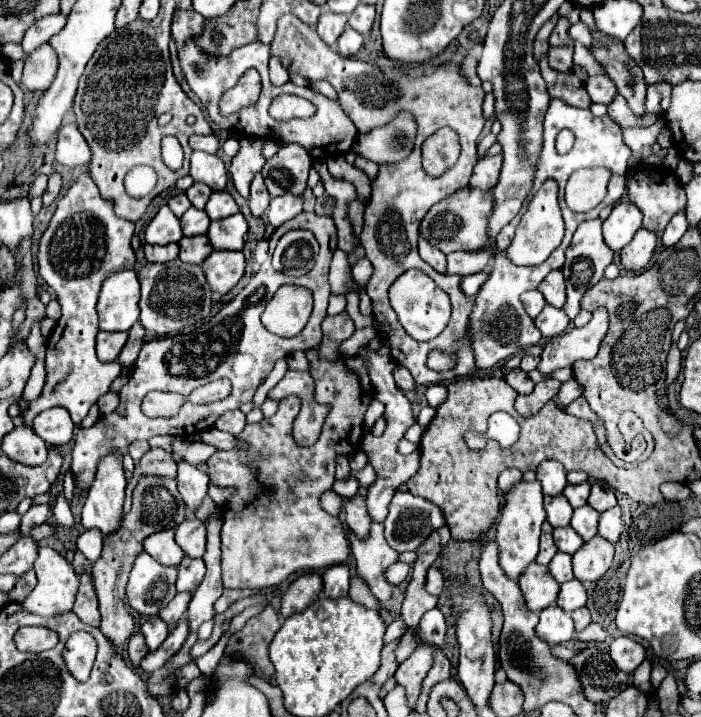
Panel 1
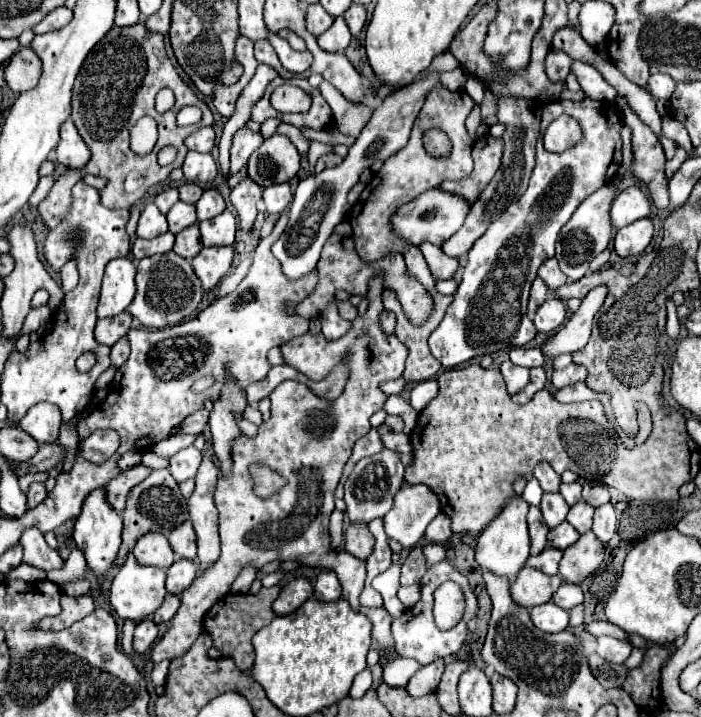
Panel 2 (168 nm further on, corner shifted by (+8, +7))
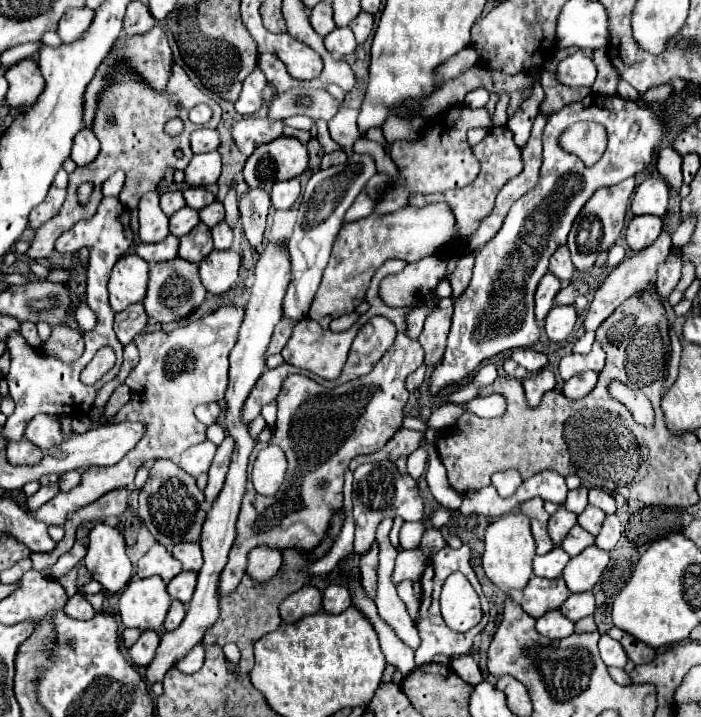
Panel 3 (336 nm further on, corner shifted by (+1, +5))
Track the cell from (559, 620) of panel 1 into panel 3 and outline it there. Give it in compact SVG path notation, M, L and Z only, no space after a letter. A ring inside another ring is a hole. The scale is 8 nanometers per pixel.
M560 611L544 613L540 619L536 619L536 631L550 639L564 639L574 633L574 623L568 621Z

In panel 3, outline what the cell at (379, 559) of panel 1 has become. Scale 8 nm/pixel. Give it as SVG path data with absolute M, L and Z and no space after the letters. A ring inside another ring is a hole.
M384 519L378 525L376 543L380 549L380 567L378 567L378 595L376 595L376 607L378 615L386 625L394 629L394 633L412 649L418 649L420 637L414 619L408 615L406 605L396 593L396 587L392 585L392 571L394 571L394 559L398 555L396 547L390 543L388 535L392 529L392 519Z

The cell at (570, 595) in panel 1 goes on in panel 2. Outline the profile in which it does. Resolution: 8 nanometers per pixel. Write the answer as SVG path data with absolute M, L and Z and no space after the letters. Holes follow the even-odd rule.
M561 583L559 589L555 591L553 595L553 603L563 607L563 609L573 609L575 605L581 605L583 603L583 591L579 585L573 585L573 583Z

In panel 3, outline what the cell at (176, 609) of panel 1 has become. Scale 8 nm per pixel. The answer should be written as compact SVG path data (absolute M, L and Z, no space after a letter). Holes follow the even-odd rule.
M172 601L170 611L168 611L168 615L166 615L164 629L166 629L166 631L174 631L174 629L182 623L184 615L186 615L186 605L182 605L180 601Z

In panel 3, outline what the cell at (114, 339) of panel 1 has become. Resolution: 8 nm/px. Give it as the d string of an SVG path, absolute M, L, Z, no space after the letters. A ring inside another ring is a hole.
M130 305L130 309L124 309L122 313L116 313L116 321L114 321L114 331L118 335L118 341L122 345L128 345L130 341L134 341L134 337L138 333L144 331L148 323L144 305Z

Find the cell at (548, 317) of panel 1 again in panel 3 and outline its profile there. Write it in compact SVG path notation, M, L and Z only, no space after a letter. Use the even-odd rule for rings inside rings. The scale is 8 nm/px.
M554 305L546 317L546 335L550 337L550 341L566 341L568 335L574 331L576 319L578 313L572 305Z

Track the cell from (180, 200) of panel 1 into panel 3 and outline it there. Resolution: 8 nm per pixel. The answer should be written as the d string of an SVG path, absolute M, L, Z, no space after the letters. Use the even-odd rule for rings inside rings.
M166 191L162 193L160 197L160 207L162 211L170 217L172 213L176 213L178 209L182 209L186 203L184 203L184 197L182 197L182 191Z

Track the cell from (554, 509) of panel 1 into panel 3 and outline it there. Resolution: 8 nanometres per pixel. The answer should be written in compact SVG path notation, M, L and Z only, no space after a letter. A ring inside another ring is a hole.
M560 507L548 521L548 535L554 545L560 545L566 539L566 533L576 525L576 515Z

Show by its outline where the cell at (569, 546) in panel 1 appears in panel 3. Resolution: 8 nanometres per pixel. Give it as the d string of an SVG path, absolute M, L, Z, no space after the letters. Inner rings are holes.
M574 525L568 533L568 537L562 543L562 549L570 555L576 557L578 553L582 553L586 547L594 545L594 535L590 535L588 531L584 531L580 525Z

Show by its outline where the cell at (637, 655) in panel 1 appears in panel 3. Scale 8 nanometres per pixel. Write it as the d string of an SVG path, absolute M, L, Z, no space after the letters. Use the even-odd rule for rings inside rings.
M602 635L600 641L598 641L598 651L600 651L600 657L602 661L608 665L608 667L624 667L628 657L622 649L622 645L618 641L614 641L610 635Z

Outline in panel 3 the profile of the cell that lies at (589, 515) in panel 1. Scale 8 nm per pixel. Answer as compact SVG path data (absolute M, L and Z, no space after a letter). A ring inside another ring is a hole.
M590 505L584 513L578 515L578 525L580 525L582 529L586 529L588 533L598 535L598 533L600 533L600 527L602 527L602 523L604 523L604 517L606 517L606 515L604 515L602 509Z

